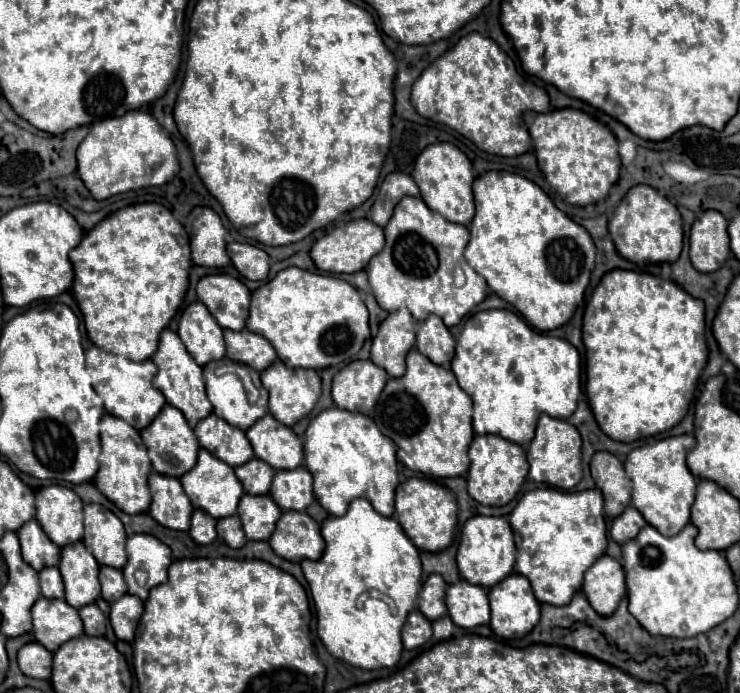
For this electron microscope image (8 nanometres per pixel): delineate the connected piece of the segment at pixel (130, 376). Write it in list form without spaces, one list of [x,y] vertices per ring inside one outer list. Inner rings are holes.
[[[92,346],[86,350],[86,370],[92,376],[92,388],[104,400],[106,412],[126,420],[136,430],[146,428],[166,404],[164,394],[152,386],[152,378],[158,372],[152,360],[132,362],[124,356],[114,356],[110,352],[100,350],[98,346]]]

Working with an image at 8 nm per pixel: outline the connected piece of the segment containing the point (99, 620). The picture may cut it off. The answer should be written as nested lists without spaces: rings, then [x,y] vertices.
[[[86,604],[80,610],[80,618],[84,622],[84,632],[86,634],[94,634],[94,636],[104,636],[104,628],[106,628],[106,618],[100,612],[100,608],[96,604]]]

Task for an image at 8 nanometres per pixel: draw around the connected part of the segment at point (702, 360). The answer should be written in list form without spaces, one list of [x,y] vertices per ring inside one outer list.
[[[618,268],[602,276],[586,305],[582,326],[586,346],[586,394],[602,432],[618,442],[634,442],[666,432],[686,416],[696,382],[708,360],[704,328],[704,302],[692,298],[672,280]]]

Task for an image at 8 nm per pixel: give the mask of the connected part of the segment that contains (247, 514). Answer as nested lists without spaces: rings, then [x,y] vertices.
[[[244,494],[238,504],[238,516],[248,540],[268,540],[274,532],[274,522],[280,518],[282,510],[268,494],[252,496]]]

